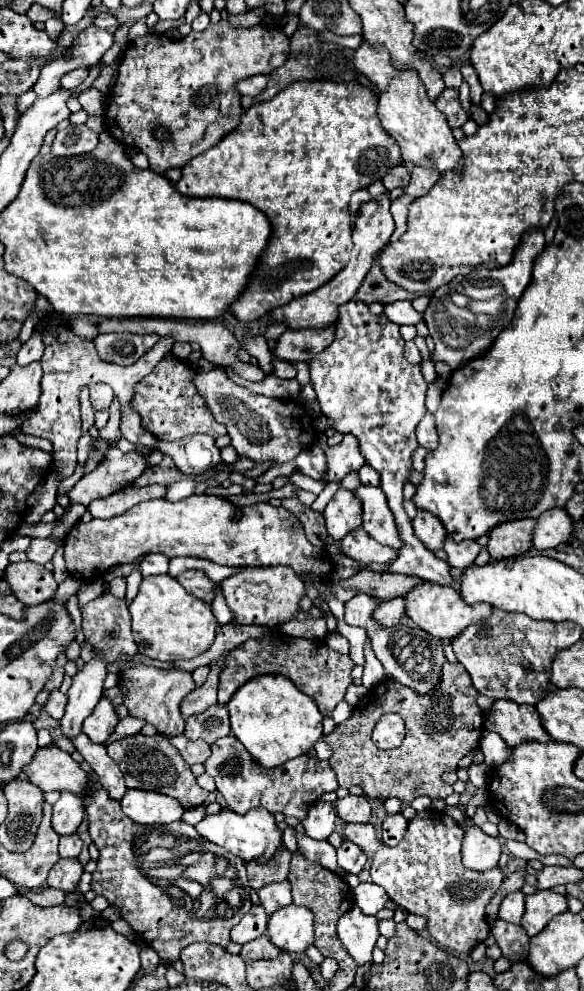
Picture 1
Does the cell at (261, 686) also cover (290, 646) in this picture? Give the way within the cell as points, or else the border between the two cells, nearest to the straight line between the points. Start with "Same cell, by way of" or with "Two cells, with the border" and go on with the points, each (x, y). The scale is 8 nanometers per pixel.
Two cells, with the border (226, 706), (228, 701), (234, 696), (234, 693), (240, 687), (248, 684), (248, 681), (269, 674), (288, 677), (302, 693), (309, 695), (317, 703)

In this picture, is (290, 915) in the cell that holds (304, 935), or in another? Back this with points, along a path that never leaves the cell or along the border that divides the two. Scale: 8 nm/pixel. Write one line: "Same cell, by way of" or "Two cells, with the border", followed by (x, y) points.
Same cell, by way of (304, 932)

